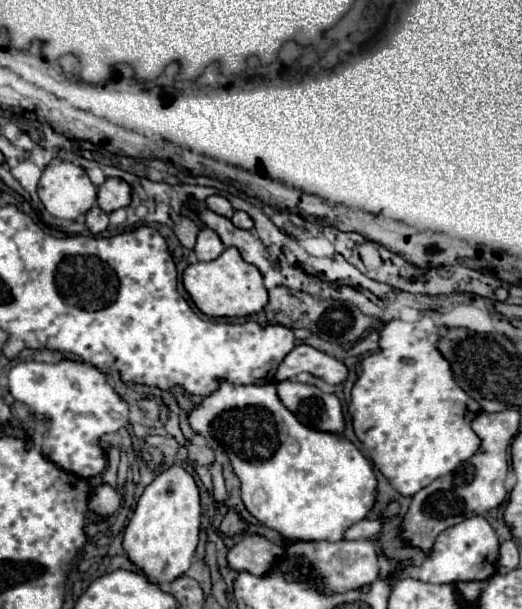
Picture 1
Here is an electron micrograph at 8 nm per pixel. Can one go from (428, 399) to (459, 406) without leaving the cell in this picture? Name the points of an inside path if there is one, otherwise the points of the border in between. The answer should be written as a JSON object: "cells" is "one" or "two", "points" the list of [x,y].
{"cells":"one","points":[[443,407]]}

